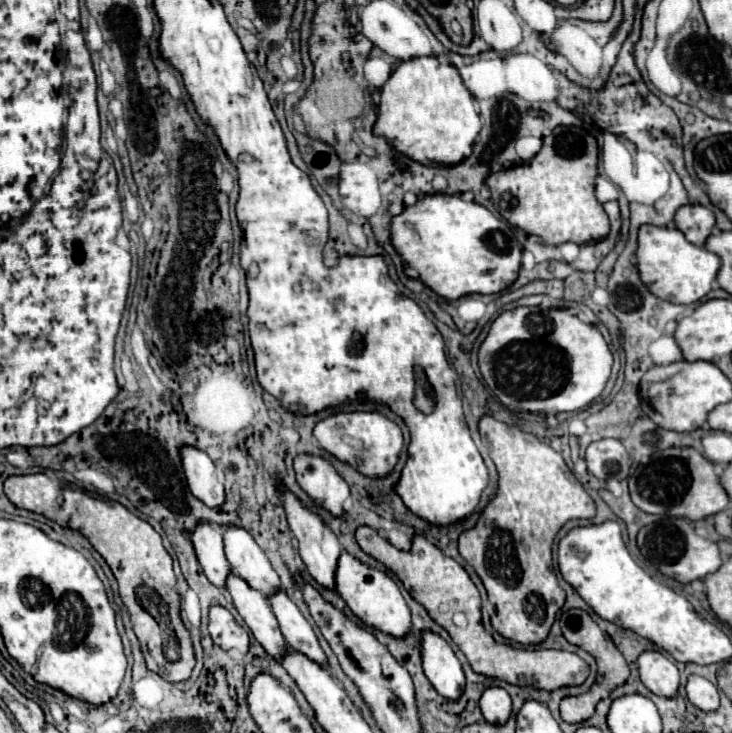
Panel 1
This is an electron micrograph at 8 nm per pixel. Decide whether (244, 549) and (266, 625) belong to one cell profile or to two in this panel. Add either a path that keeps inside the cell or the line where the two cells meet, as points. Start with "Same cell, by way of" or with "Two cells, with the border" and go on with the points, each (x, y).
Two cells, with the border (233, 573), (237, 574), (242, 580), (245, 580), (250, 588), (258, 590), (258, 592), (264, 595), (264, 598), (269, 599)

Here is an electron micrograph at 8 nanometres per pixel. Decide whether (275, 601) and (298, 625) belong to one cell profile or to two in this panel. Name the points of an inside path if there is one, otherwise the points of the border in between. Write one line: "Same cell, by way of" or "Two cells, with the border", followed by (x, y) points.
Same cell, by way of (299, 623)

